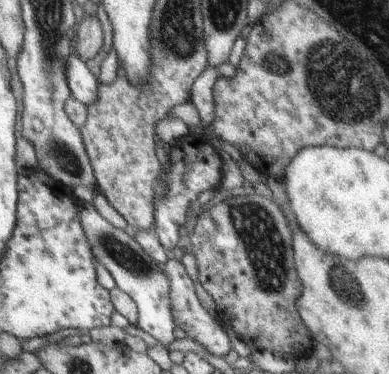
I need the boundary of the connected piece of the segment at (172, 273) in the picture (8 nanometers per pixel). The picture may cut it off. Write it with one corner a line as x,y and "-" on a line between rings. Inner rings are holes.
169,259
162,264
162,268
164,275
171,282
172,312
175,314
177,328
181,328
187,337
198,342
209,354
225,358
229,353
229,337
221,330
221,326
199,306
193,292
193,282
185,272
184,266
175,259

